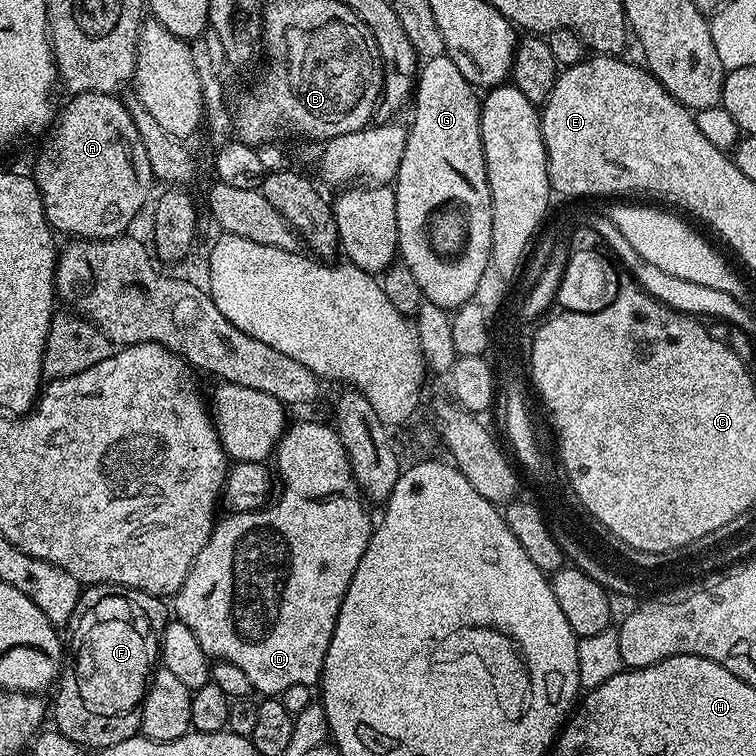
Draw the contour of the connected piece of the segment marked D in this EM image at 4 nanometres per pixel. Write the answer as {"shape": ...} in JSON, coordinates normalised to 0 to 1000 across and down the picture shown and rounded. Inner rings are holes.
{"shape":[[[397,556],[388,566],[385,562],[370,578],[369,587],[365,589],[364,608],[362,619],[369,634],[372,630],[381,639],[376,646],[376,652],[370,656],[370,663],[368,663],[368,656],[368,660],[358,669],[331,677],[308,676],[307,683],[299,684],[298,688],[295,684],[282,697],[280,710],[275,713],[275,720],[267,722],[262,738],[257,738],[246,770],[234,780],[230,790],[230,798],[233,798],[233,804],[230,799],[231,819],[241,821],[246,828],[251,828],[257,844],[262,844],[262,854],[267,854],[270,864],[282,874],[310,876],[310,881],[316,881],[325,890],[325,897],[331,897],[335,911],[340,917],[345,915],[343,919],[349,923],[365,923],[372,915],[384,913],[384,907],[394,907],[396,905],[413,907],[425,898],[429,872],[437,854],[437,844],[442,844],[442,828],[447,823],[447,807],[452,807],[455,787],[468,765],[468,754],[474,754],[474,743],[479,743],[479,733],[484,733],[487,713],[492,710],[495,702],[495,683],[492,688],[491,680],[487,679],[485,669],[488,671],[488,668],[484,665],[476,644],[471,640],[471,634],[466,631],[466,618],[460,610],[458,595],[438,560],[422,561],[418,556]]]}

